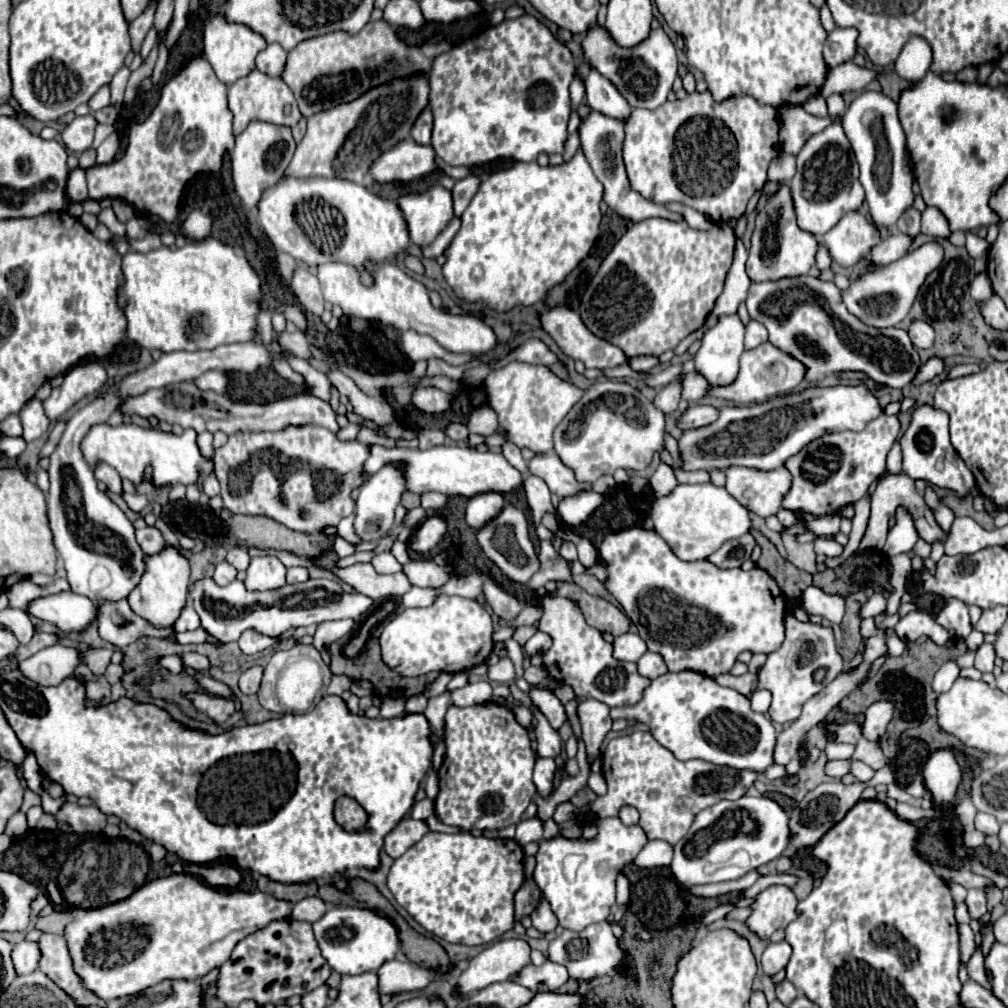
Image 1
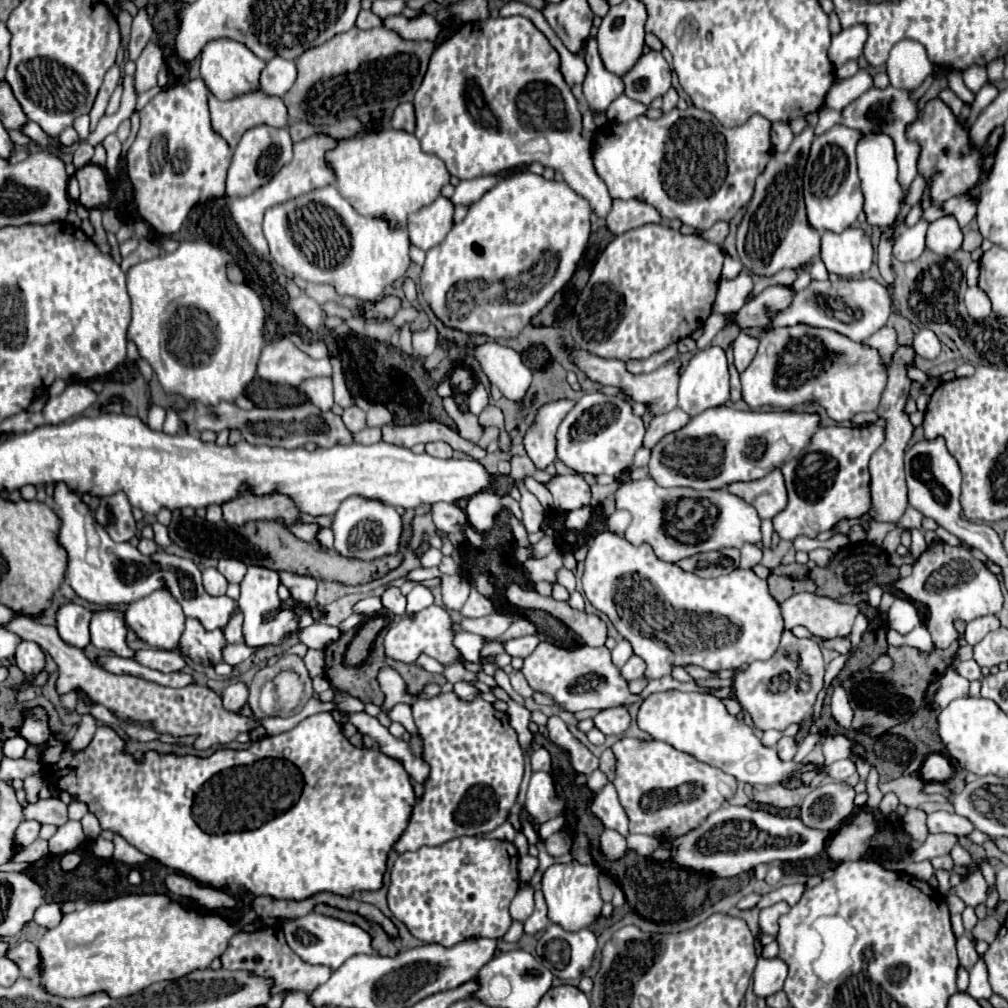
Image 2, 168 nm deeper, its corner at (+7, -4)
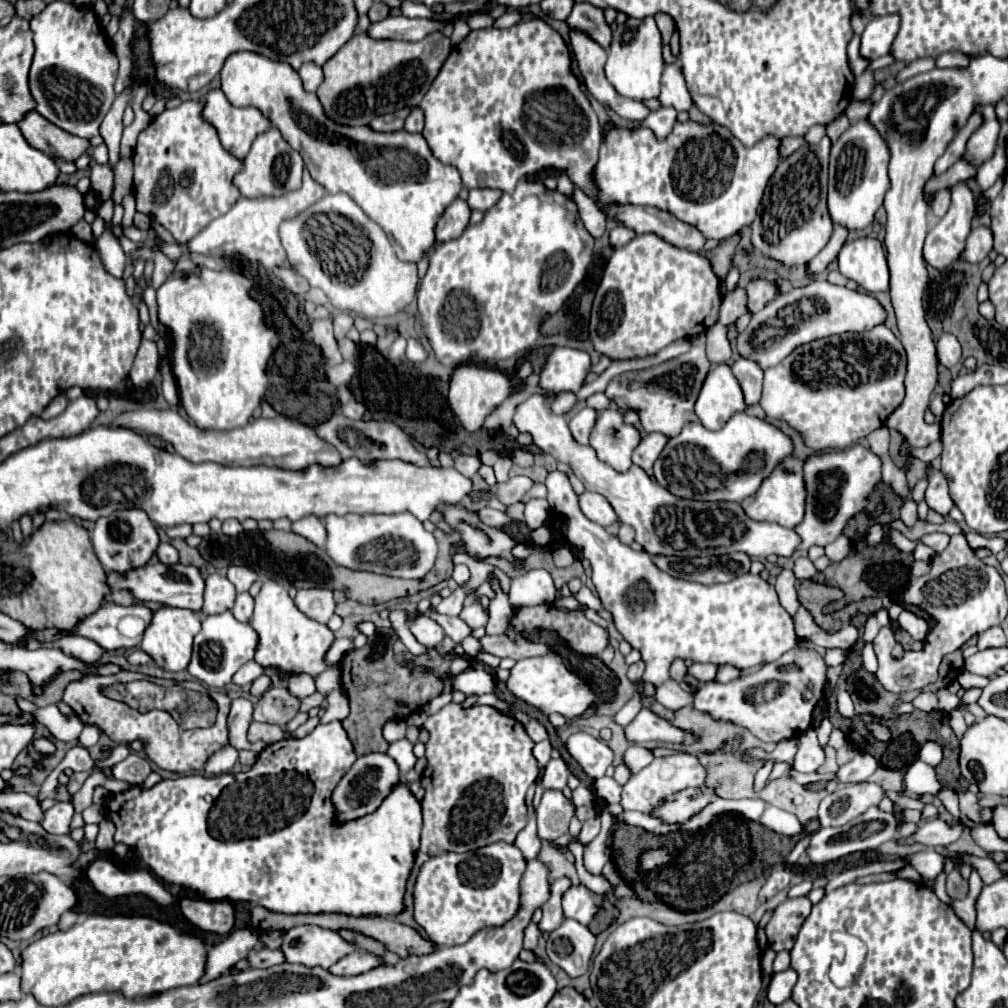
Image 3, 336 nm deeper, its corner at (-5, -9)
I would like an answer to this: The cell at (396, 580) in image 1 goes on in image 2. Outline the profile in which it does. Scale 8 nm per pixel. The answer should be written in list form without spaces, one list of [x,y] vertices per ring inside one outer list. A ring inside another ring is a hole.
[[[388,586],[380,600],[390,614],[402,614],[406,610],[406,598],[404,598],[402,590],[396,586]]]

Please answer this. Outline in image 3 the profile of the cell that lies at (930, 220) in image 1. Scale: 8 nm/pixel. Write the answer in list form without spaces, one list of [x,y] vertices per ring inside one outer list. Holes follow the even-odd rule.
[[[976,227],[970,231],[966,239],[966,249],[962,253],[962,259],[968,263],[980,263],[988,257],[988,253],[994,247],[994,237],[990,227]]]

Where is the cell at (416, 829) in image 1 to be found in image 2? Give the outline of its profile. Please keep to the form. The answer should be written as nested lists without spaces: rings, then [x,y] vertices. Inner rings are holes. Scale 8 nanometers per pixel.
[[[454,692],[440,694],[430,700],[418,696],[412,704],[412,714],[424,744],[424,760],[430,764],[430,776],[424,784],[424,796],[414,806],[408,828],[394,844],[394,850],[402,854],[406,850],[418,850],[420,846],[440,846],[458,836],[486,834],[504,824],[510,816],[510,808],[516,804],[524,776],[524,754],[518,734],[508,722],[508,714],[498,712],[482,698],[462,702]]]

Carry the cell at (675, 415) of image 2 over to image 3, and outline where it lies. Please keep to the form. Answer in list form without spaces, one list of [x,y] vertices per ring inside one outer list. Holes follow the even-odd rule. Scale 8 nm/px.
[[[650,433],[650,435],[642,435],[640,439],[640,445],[634,449],[632,453],[632,463],[642,467],[644,471],[650,471],[654,461],[658,459],[660,451],[664,449],[666,445],[666,437],[660,435],[660,433]]]

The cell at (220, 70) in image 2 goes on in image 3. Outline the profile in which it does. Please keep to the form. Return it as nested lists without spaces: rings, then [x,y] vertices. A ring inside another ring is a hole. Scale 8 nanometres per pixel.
[[[240,51],[226,59],[222,71],[222,91],[234,107],[256,107],[280,129],[282,137],[300,151],[312,179],[328,193],[348,193],[356,205],[376,221],[388,235],[400,261],[418,263],[436,243],[434,227],[440,213],[458,197],[462,189],[456,167],[440,163],[426,151],[426,139],[418,133],[396,131],[376,133],[366,127],[336,125],[324,117],[316,93],[306,93],[298,71],[282,61]]]

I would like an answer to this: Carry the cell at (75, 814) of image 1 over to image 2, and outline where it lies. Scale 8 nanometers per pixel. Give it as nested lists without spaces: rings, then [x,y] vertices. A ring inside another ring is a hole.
[[[60,798],[38,800],[36,804],[28,804],[24,808],[24,818],[38,820],[40,824],[54,824],[64,826],[68,822],[68,806]]]

